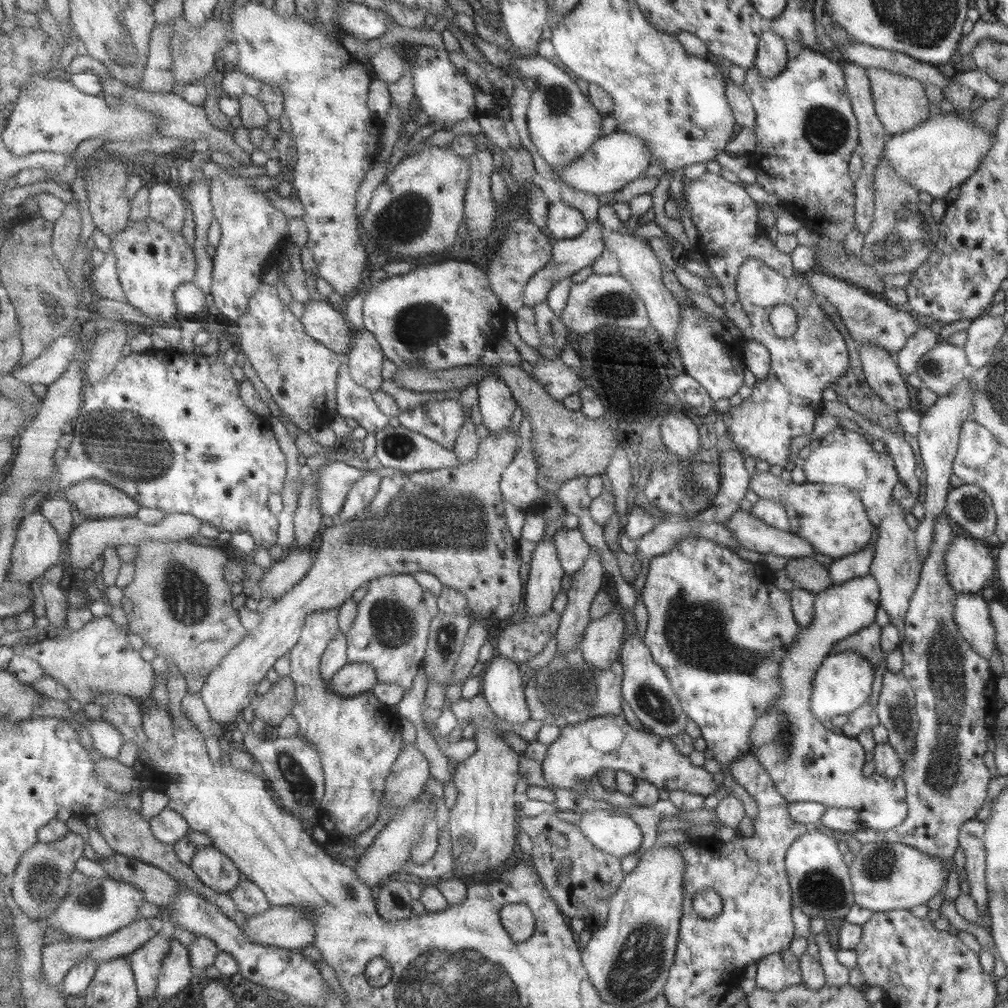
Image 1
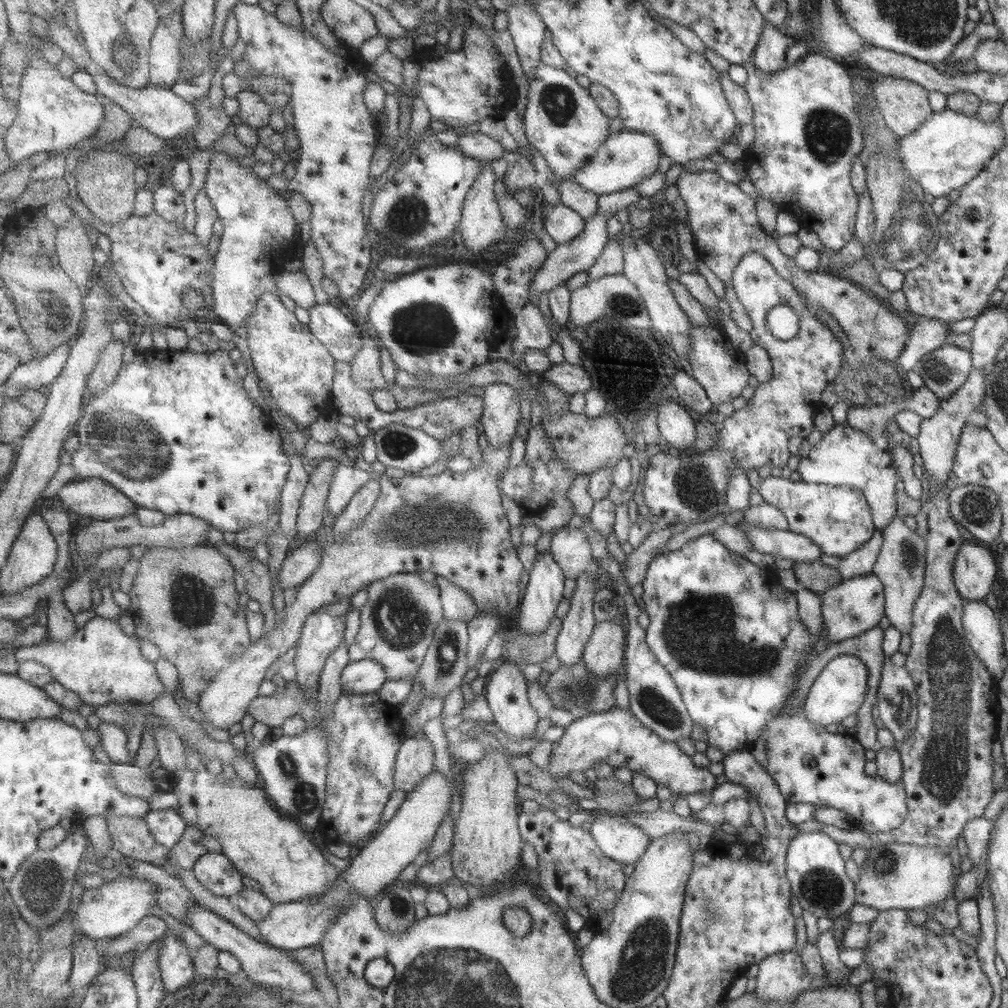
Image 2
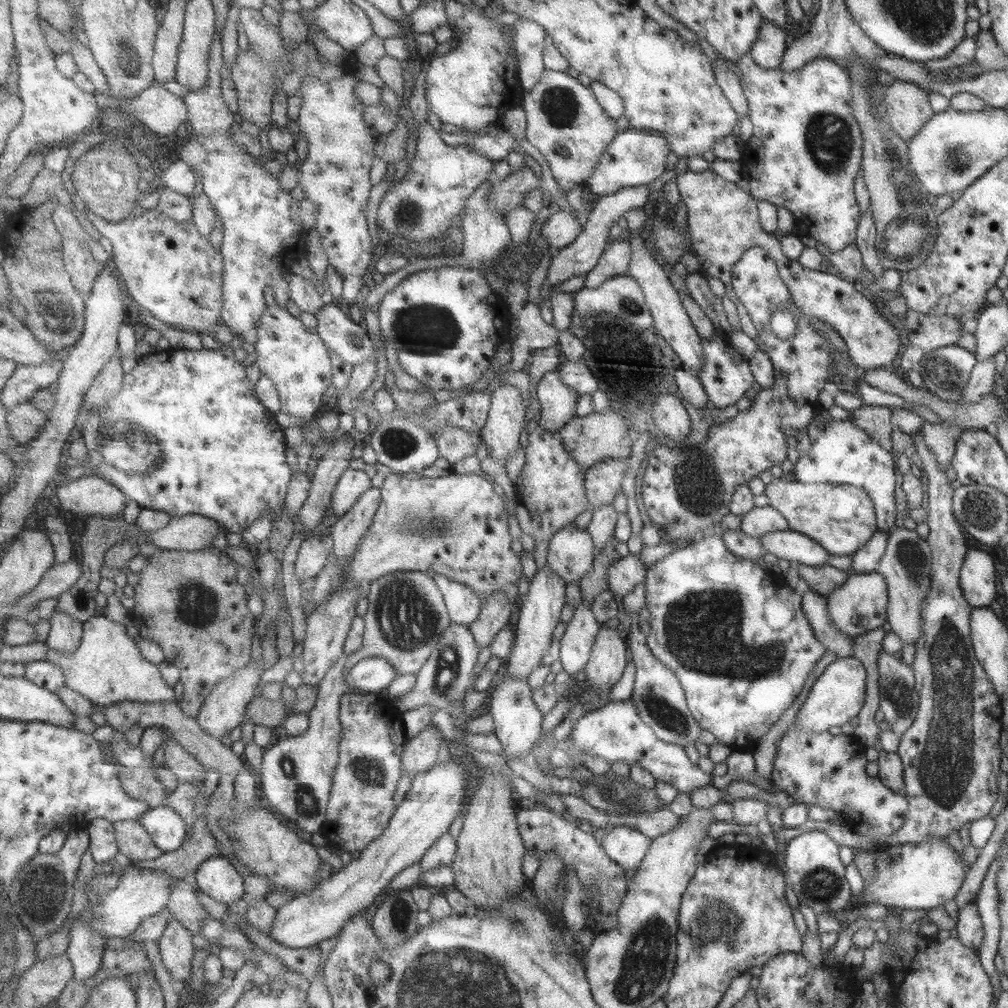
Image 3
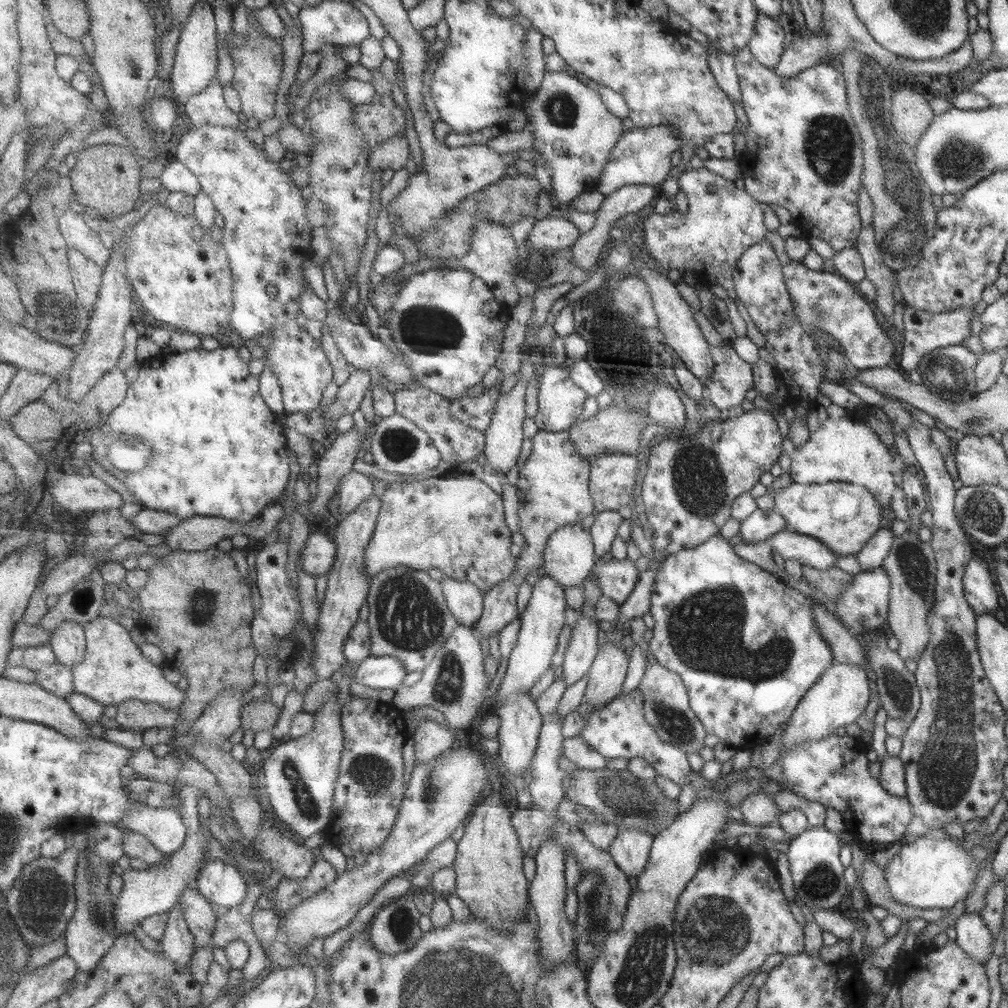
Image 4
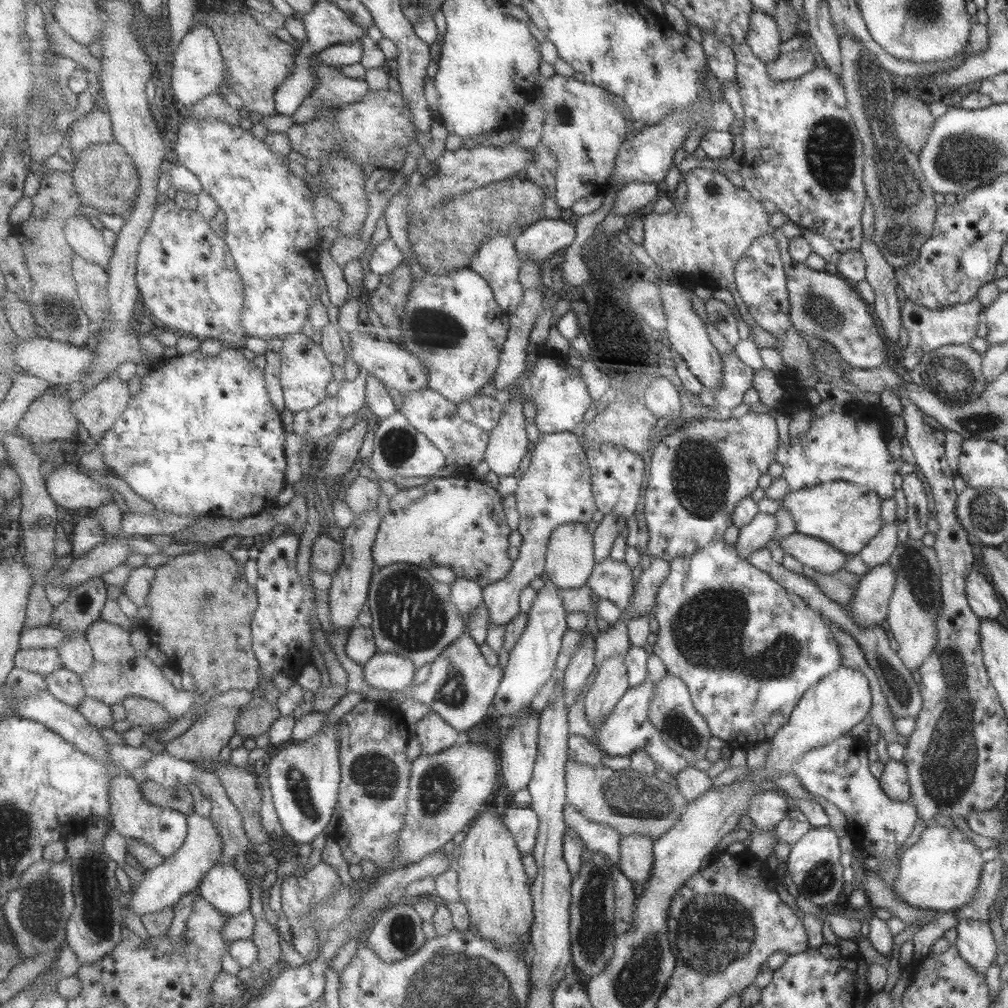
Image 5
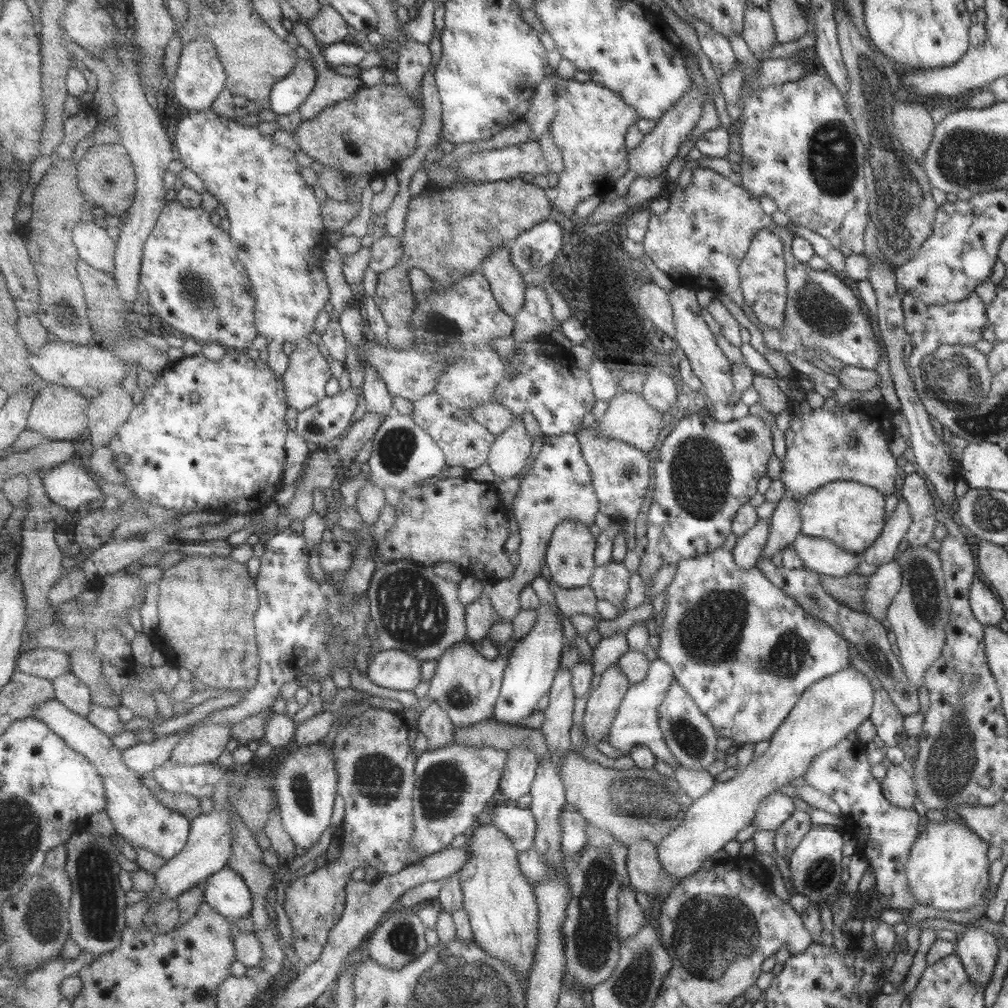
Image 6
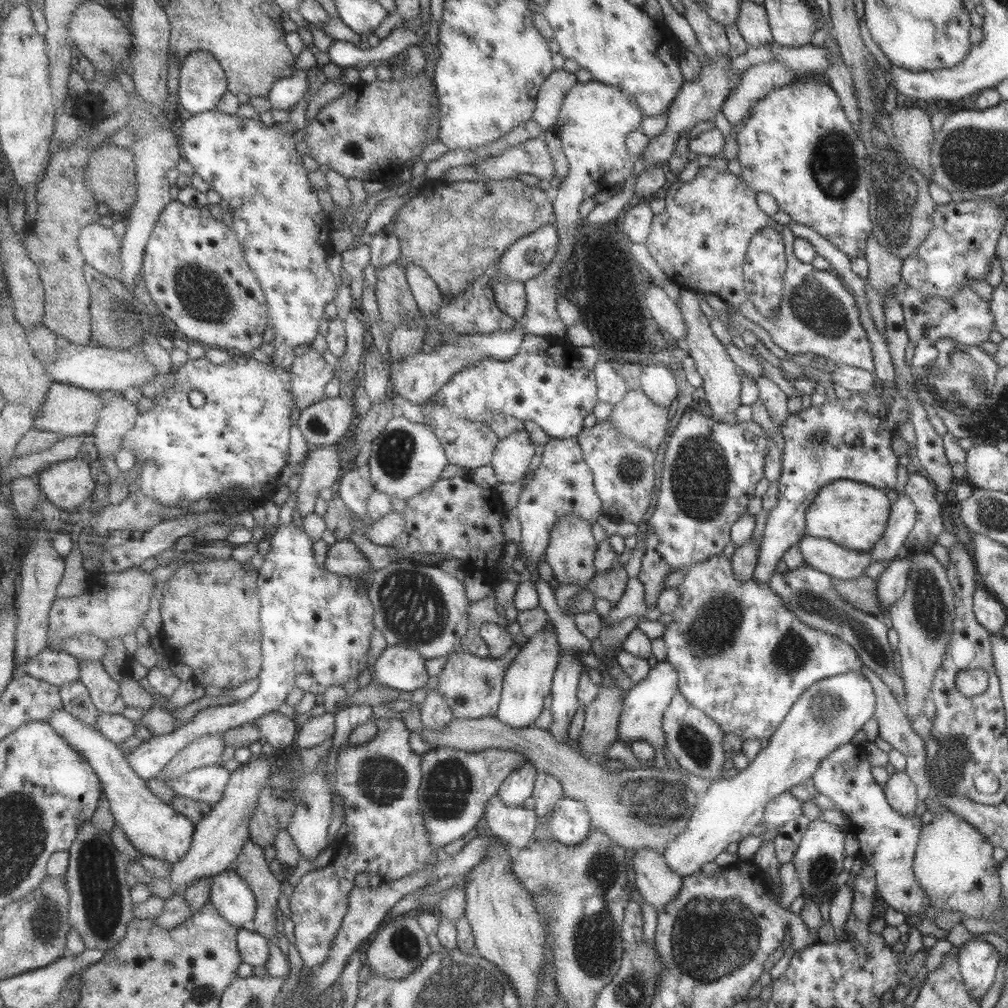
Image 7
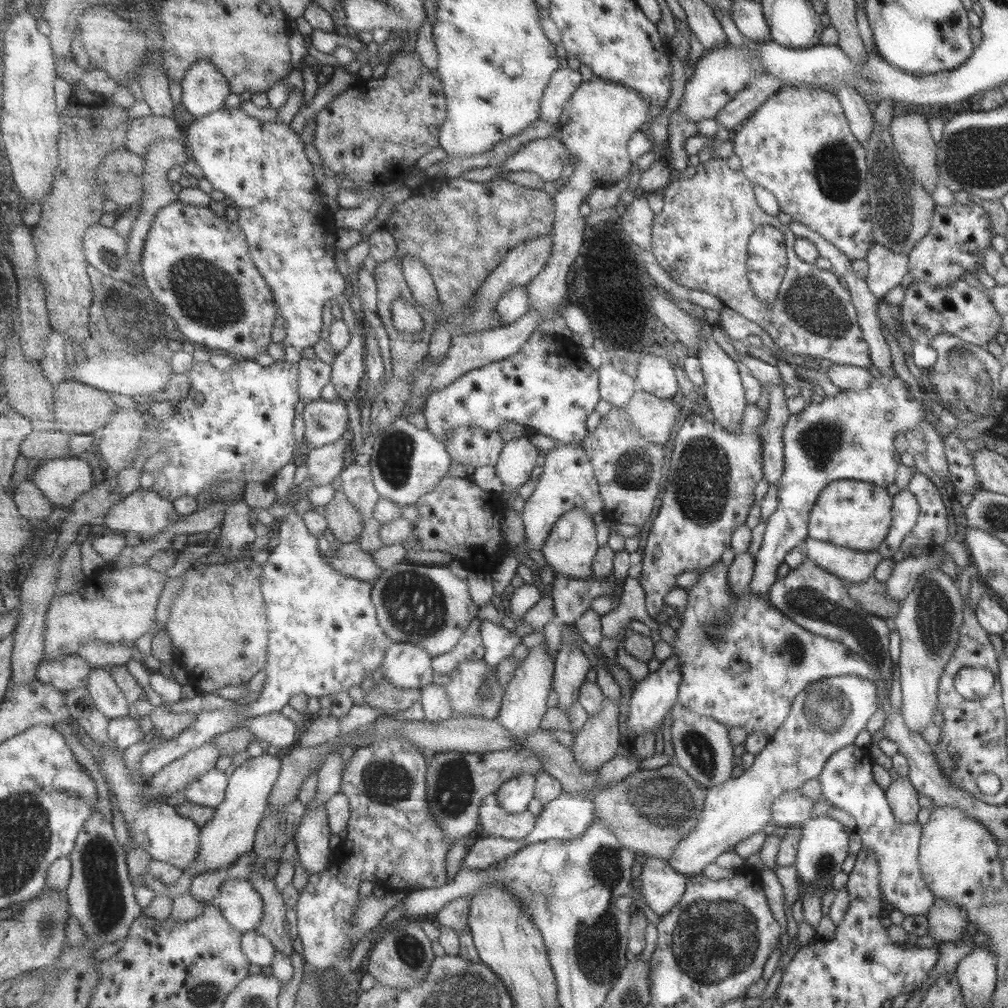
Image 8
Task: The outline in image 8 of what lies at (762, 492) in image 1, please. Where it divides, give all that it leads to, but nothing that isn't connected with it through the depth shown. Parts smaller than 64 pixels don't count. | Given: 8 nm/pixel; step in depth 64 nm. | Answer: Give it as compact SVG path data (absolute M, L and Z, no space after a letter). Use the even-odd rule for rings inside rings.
M857 480L832 481L821 490L808 517L808 538L858 551L875 551L891 527L892 498L881 486Z

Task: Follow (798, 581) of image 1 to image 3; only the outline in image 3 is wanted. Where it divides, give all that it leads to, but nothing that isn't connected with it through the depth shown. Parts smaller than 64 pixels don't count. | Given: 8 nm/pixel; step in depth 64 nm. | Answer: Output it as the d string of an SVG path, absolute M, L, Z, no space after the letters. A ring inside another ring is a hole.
M798 564L797 568L799 576L803 580L804 588L808 588L811 592L825 598L835 588L839 588L848 577L847 572L828 564L823 566Z

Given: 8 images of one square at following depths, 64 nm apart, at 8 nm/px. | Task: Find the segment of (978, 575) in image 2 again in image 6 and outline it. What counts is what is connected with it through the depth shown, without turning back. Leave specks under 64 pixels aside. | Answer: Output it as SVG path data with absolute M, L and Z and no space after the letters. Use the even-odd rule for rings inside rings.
M974 578L967 598L975 620L978 620L983 626L999 627L999 622L1001 622L1005 610L987 585L983 585L981 581Z

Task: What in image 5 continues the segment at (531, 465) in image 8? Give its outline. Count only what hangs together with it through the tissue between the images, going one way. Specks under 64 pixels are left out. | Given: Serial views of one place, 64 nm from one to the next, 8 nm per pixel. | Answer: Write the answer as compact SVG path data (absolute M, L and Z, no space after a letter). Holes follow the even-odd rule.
M510 394L505 414L499 426L491 432L485 462L499 477L512 476L529 452L529 434L523 414L524 396Z

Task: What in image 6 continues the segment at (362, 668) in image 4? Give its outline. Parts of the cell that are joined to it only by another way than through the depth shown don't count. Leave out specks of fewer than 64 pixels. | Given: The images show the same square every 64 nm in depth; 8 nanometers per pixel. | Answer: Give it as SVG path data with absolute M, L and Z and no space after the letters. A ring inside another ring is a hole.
M382 649L370 662L367 677L393 690L415 690L423 682L422 663L408 650Z

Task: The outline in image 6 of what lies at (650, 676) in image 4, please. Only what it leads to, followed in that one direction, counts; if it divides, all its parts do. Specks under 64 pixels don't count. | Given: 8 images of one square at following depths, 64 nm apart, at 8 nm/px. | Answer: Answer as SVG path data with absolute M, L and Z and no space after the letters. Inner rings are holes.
M675 680L666 690L665 698L658 710L658 725L667 749L674 756L676 764L679 767L707 772L716 761L715 752L717 752L715 743L718 736L712 728L711 721L700 712L683 687Z

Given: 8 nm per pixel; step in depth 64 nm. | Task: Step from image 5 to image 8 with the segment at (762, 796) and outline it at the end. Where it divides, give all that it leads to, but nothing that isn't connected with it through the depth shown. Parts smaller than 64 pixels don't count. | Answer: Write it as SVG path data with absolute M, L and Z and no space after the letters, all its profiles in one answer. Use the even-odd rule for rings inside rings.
M798 789L782 791L771 803L770 824L778 827L802 824L812 817L814 801L799 793Z

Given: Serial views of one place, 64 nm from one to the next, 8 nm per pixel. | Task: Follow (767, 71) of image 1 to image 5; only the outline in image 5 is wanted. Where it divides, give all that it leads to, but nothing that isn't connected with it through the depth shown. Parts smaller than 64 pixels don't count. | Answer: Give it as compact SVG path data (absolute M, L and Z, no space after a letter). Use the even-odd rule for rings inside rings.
M757 9L753 10L749 16L749 30L746 35L745 44L763 64L769 64L778 58L782 41L772 16Z

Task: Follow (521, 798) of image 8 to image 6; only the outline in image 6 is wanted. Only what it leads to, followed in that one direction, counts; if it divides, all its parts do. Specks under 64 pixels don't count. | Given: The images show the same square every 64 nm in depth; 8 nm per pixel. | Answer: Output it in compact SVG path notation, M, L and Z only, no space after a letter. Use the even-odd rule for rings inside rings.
M513 748L508 751L510 755L500 788L507 803L514 803L515 800L531 794L540 764L535 750Z

